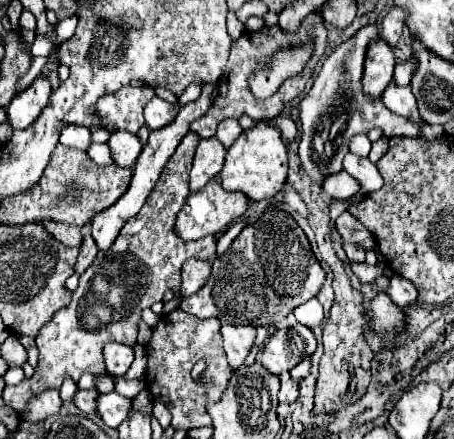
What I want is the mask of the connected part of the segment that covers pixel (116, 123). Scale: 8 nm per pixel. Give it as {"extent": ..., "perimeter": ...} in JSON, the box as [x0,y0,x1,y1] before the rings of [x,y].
{"extent":[96,86,154,134],"perimeter":[[[150,86],[120,88],[120,92],[116,94],[102,96],[100,104],[96,104],[96,112],[104,116],[108,128],[138,134],[138,130],[144,126],[144,106],[154,96],[154,88]]]}

